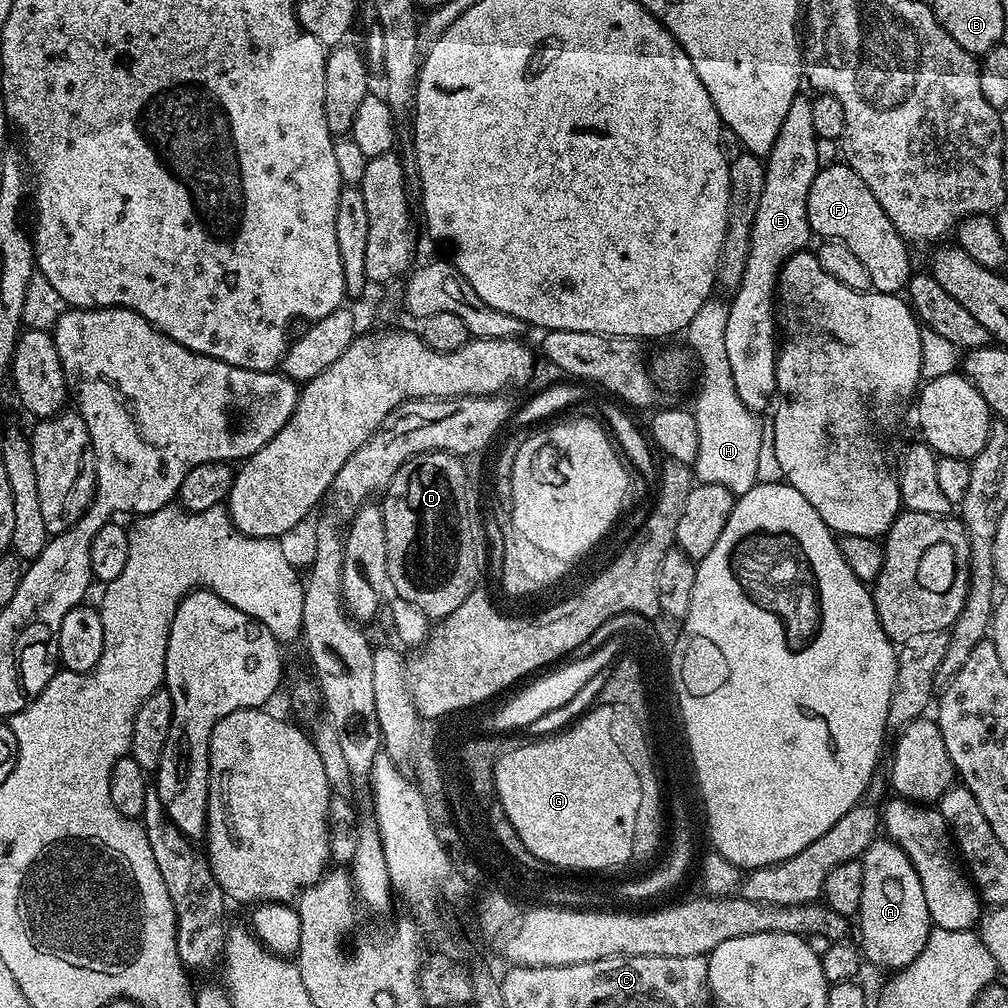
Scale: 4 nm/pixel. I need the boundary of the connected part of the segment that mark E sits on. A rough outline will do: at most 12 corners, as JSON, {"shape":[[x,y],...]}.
{"shape":[[807,95],[764,165],[746,270],[727,301],[742,406],[776,395],[780,270],[814,236],[822,166]]}

